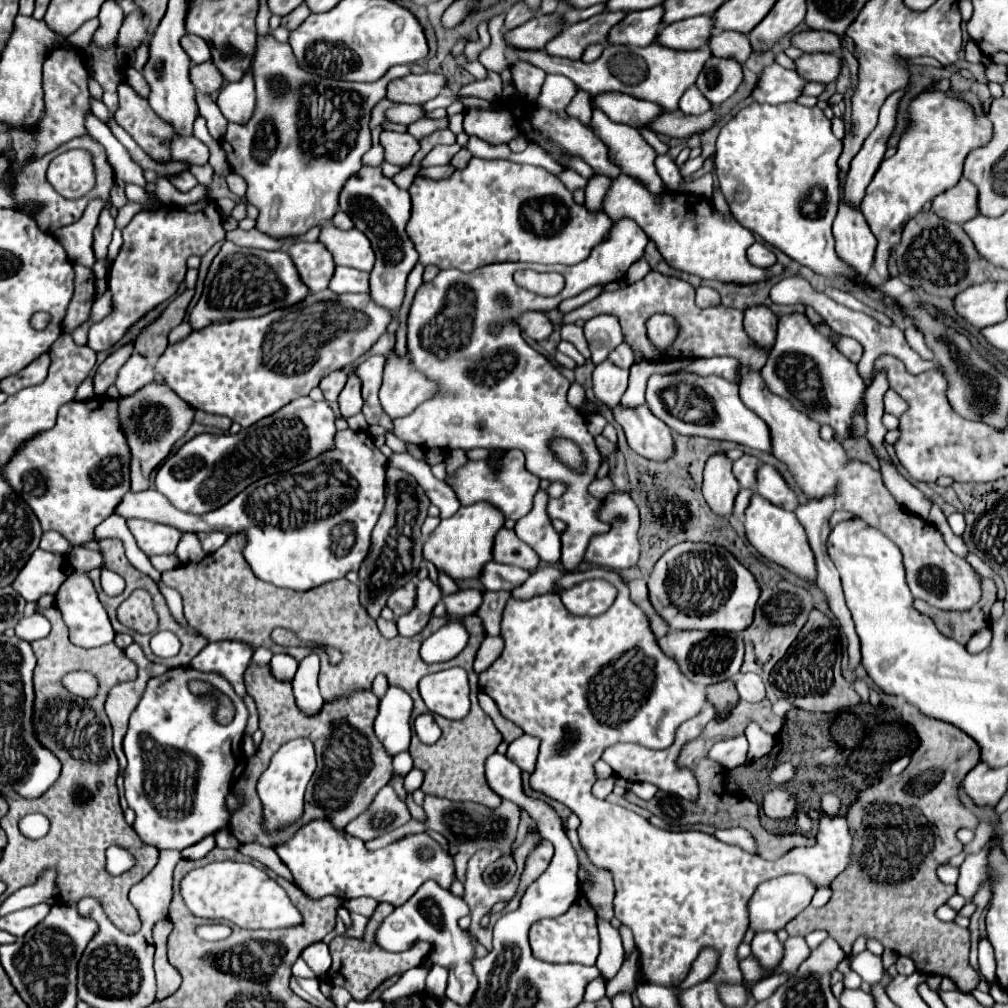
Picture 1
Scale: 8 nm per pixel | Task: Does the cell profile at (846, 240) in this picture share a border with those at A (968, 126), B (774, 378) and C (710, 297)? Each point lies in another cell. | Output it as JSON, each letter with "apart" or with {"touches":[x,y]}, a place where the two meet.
{"A":{"touches":[874,237]},"B":"apart","C":"apart"}

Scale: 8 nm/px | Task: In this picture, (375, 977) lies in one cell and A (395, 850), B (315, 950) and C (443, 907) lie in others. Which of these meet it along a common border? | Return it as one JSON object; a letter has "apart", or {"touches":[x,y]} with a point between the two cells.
{"A":{"touches":[387,902]},"B":{"touches":[331,959]},"C":{"touches":[399,951]}}

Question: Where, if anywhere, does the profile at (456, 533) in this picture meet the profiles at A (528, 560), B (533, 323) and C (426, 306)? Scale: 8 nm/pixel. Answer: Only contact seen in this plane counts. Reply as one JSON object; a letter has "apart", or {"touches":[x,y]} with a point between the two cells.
{"A":{"touches":[493,542]},"B":"apart","C":{"touches":[487,502]}}

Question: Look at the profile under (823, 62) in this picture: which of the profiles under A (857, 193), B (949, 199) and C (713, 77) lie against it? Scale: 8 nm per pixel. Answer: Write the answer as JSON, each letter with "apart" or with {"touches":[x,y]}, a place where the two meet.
{"A":"apart","B":"apart","C":"apart"}

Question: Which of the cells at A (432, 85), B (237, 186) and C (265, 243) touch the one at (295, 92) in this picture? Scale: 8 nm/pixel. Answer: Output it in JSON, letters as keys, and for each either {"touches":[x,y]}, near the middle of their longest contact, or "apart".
{"A":{"touches":[393,79]},"B":{"touches":[244,179]},"C":{"touches":[270,235]}}

